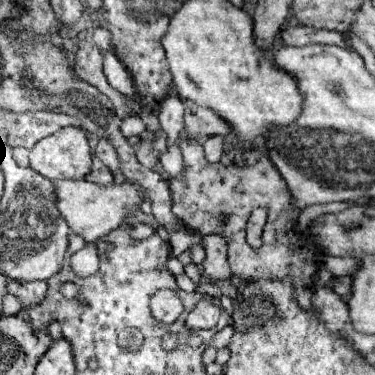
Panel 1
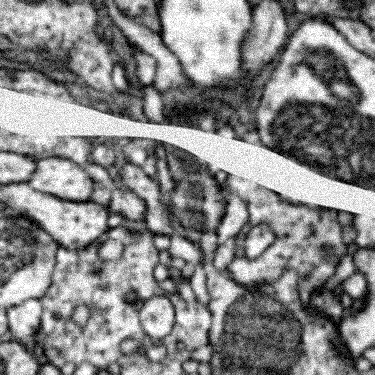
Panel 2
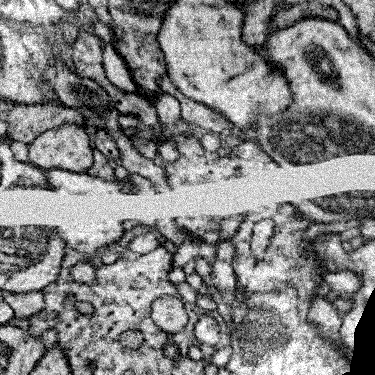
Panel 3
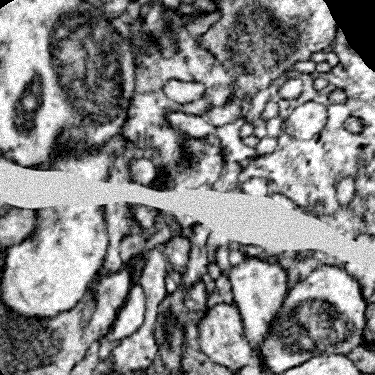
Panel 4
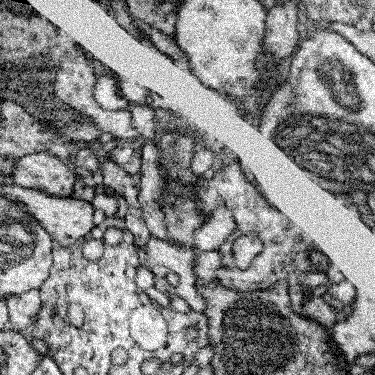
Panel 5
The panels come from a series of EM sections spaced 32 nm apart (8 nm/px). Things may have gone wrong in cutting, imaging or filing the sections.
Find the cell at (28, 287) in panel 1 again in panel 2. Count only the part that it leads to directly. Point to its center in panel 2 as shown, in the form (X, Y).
(24, 321)

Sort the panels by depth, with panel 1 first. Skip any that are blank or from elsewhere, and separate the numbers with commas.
1, 3, 4, 5, 2

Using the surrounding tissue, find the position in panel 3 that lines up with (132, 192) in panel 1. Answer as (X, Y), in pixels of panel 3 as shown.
(134, 184)

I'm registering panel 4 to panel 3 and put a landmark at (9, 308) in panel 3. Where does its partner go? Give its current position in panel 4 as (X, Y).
(374, 288)

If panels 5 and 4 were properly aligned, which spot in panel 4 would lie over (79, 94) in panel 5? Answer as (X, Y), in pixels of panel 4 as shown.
(144, 339)

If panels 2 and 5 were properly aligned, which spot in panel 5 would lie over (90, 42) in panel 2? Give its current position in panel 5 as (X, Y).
(78, 60)

